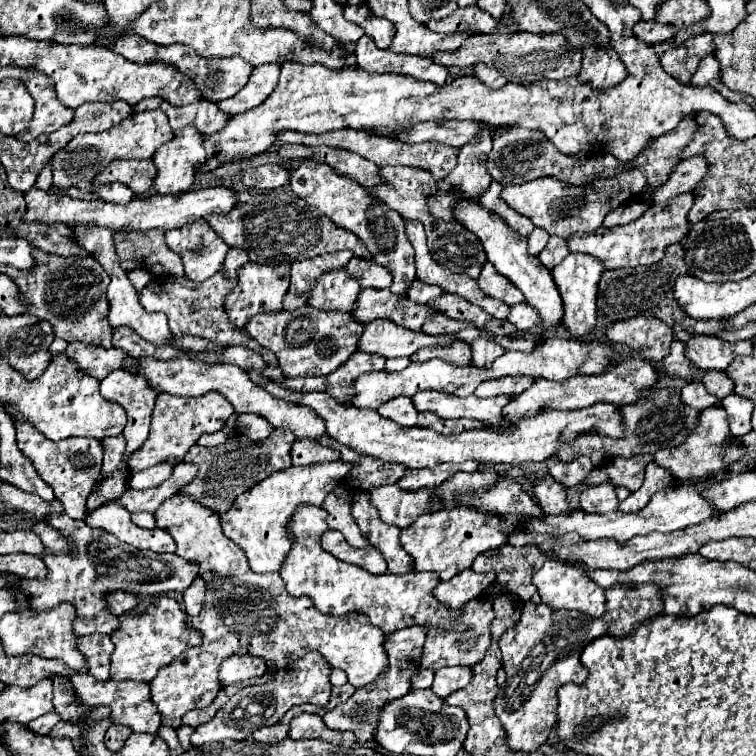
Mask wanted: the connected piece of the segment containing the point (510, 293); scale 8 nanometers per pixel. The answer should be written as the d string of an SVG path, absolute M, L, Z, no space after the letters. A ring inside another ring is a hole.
M486 262L486 264L482 266L482 272L480 272L480 276L478 276L478 288L480 288L486 296L496 298L496 300L502 300L502 302L506 302L508 306L518 304L518 302L524 302L522 292L520 292L508 278L504 278L502 274L498 274L496 268L494 268L490 262Z

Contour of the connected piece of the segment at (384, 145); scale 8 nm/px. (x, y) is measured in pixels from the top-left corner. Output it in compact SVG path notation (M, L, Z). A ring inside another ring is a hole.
M342 128L336 132L324 132L324 136L300 136L300 132L284 132L280 140L270 148L270 152L276 152L282 144L306 144L306 146L334 146L334 148L346 148L350 152L356 152L368 160L372 160L376 166L414 166L428 170L436 180L442 180L456 168L456 158L458 158L458 148L452 146L440 146L440 144L408 144L400 142L390 136L380 136L380 134L368 134L364 130L352 130L352 128Z

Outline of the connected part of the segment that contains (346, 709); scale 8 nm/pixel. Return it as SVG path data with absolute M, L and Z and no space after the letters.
M404 628L392 636L386 636L384 648L388 652L388 668L382 672L372 684L356 690L346 702L338 704L332 708L326 716L324 722L332 730L350 730L356 736L356 742L372 742L376 736L376 726L380 720L380 708L390 704L392 700L404 696L412 686L410 686L410 676L416 672L420 666L420 656L422 656L422 646L424 646L424 636L426 632L422 628Z

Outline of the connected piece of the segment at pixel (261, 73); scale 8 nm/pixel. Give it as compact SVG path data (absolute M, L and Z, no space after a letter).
M262 64L260 68L254 68L248 84L240 92L236 92L230 100L218 102L218 108L232 116L262 104L274 92L278 84L278 74L280 64Z

